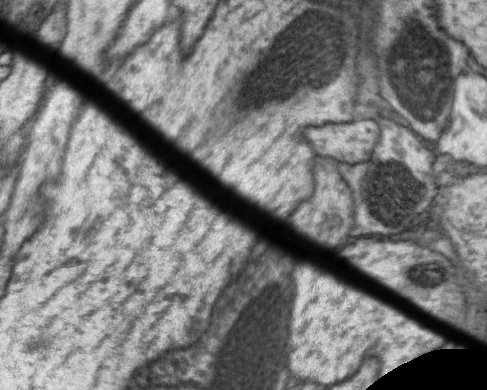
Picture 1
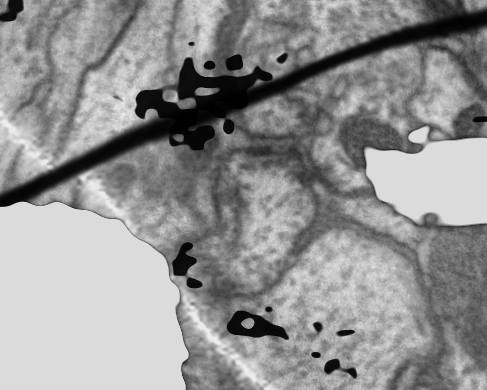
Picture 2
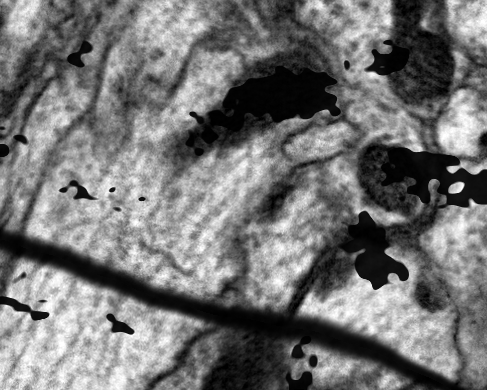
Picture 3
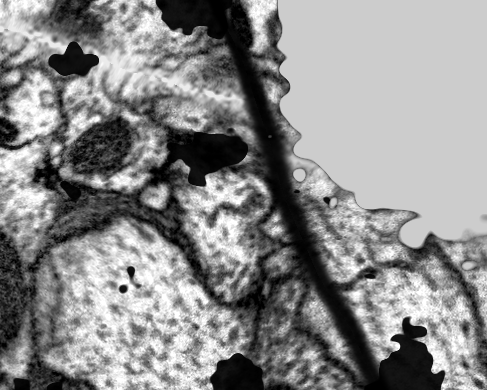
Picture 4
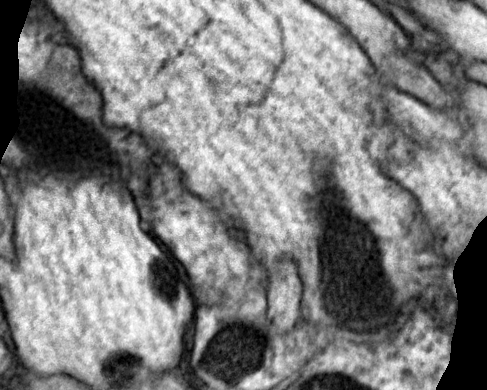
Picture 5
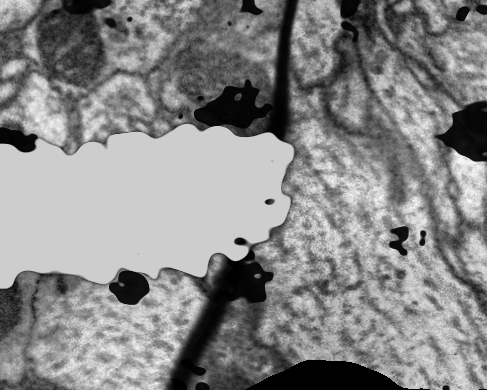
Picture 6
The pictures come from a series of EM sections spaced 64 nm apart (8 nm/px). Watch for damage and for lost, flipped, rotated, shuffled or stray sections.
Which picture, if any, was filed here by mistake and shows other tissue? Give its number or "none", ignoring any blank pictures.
none

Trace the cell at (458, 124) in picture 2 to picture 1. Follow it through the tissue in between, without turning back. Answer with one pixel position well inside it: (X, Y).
(481, 127)

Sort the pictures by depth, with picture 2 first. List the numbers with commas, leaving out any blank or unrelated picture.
2, 4, 6, 3, 5, 1

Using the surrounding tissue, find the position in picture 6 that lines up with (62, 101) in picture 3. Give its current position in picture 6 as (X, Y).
(400, 90)

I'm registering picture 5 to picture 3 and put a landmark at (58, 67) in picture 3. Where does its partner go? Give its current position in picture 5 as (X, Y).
(421, 53)

